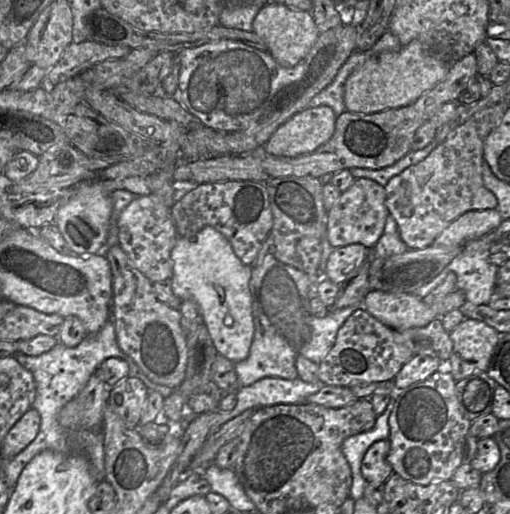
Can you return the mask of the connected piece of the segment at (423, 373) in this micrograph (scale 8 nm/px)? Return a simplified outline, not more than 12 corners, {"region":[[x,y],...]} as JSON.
{"region":[[412,356],[393,379],[394,390],[421,382],[443,363]]}

